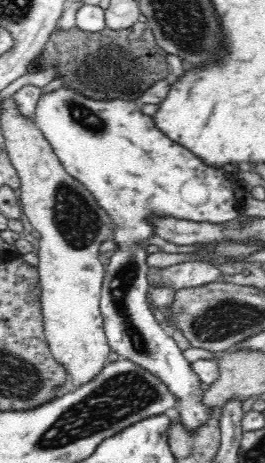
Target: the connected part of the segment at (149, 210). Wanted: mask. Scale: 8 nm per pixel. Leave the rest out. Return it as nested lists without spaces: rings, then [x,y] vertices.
[[[69,88],[42,94],[35,111],[35,124],[43,132],[45,139],[51,144],[56,156],[63,164],[67,174],[85,186],[95,202],[107,212],[111,218],[111,232],[115,250],[109,259],[100,293],[100,313],[104,317],[104,332],[110,349],[117,351],[123,358],[148,369],[178,397],[176,409],[180,412],[180,420],[188,429],[195,429],[209,419],[209,408],[201,404],[203,389],[199,388],[200,377],[192,370],[192,366],[183,356],[170,331],[159,324],[147,306],[148,271],[150,265],[146,252],[147,240],[156,235],[155,218],[173,217],[175,219],[213,224],[229,223],[240,215],[240,207],[247,191],[239,180],[223,169],[207,167],[201,159],[195,159],[185,147],[167,139],[159,127],[155,127],[155,117],[146,115],[137,101],[123,99],[92,100]]]

